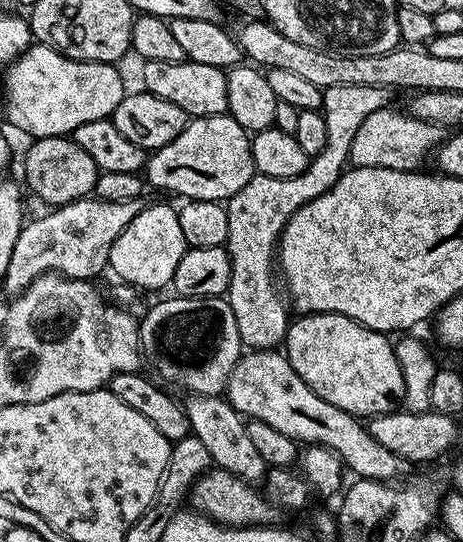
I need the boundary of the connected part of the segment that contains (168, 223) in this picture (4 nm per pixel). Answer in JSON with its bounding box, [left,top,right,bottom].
[109,204,187,290]

